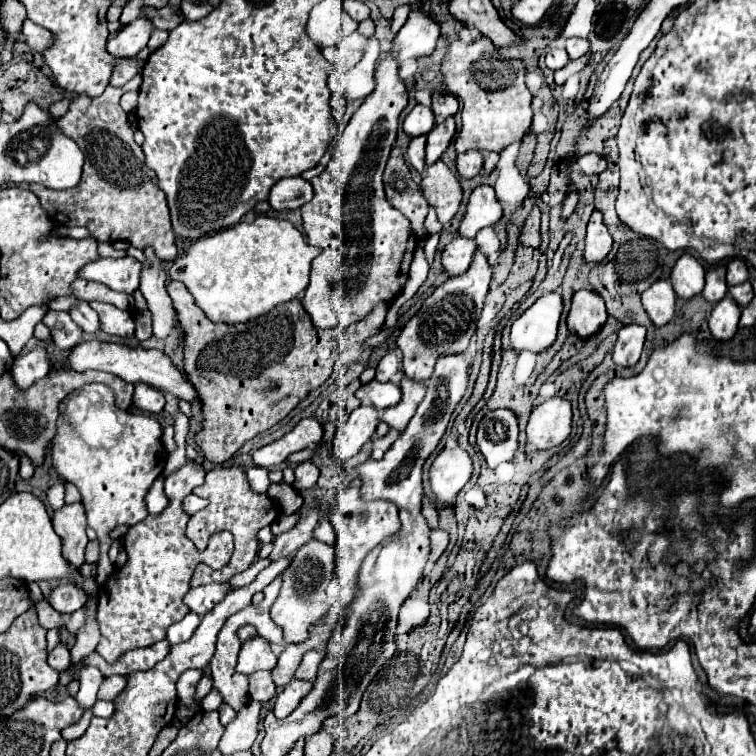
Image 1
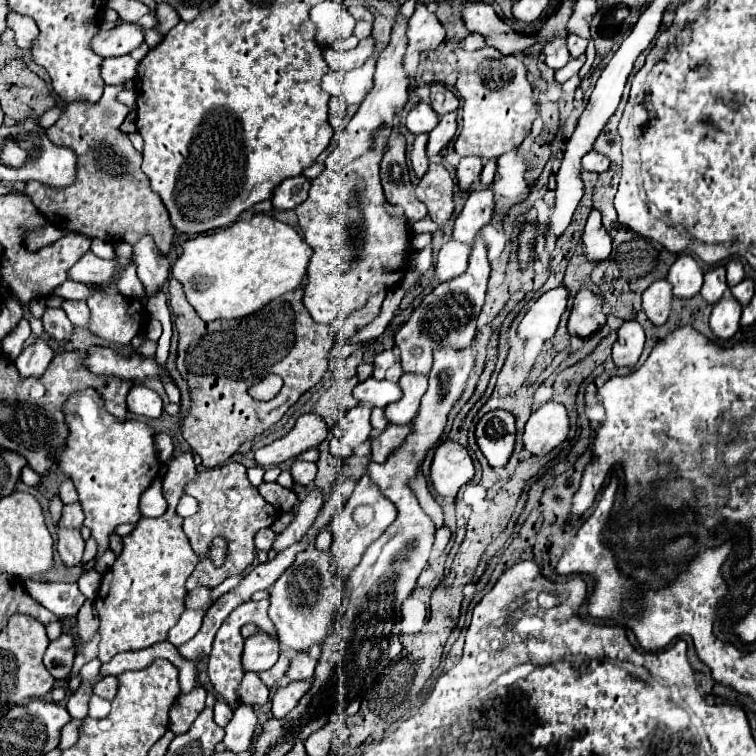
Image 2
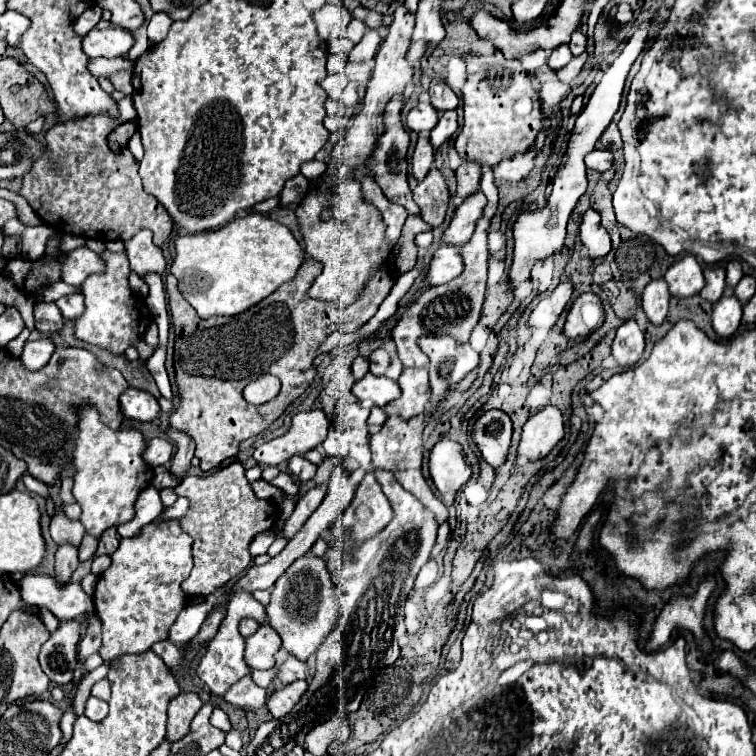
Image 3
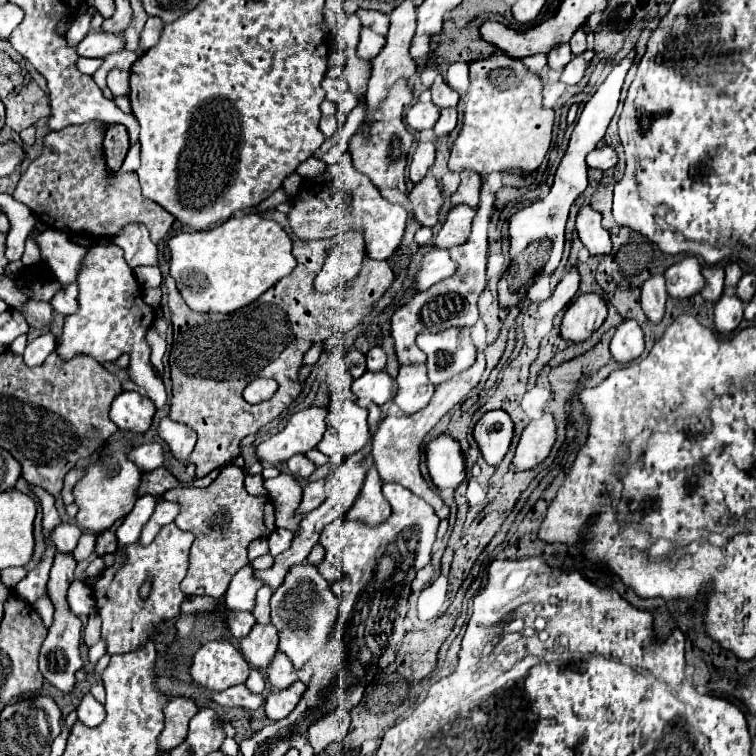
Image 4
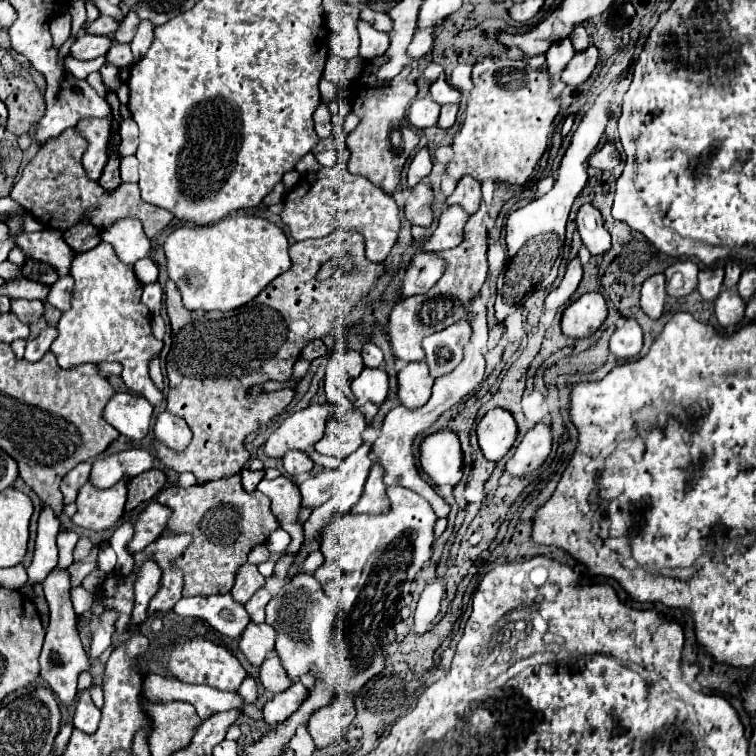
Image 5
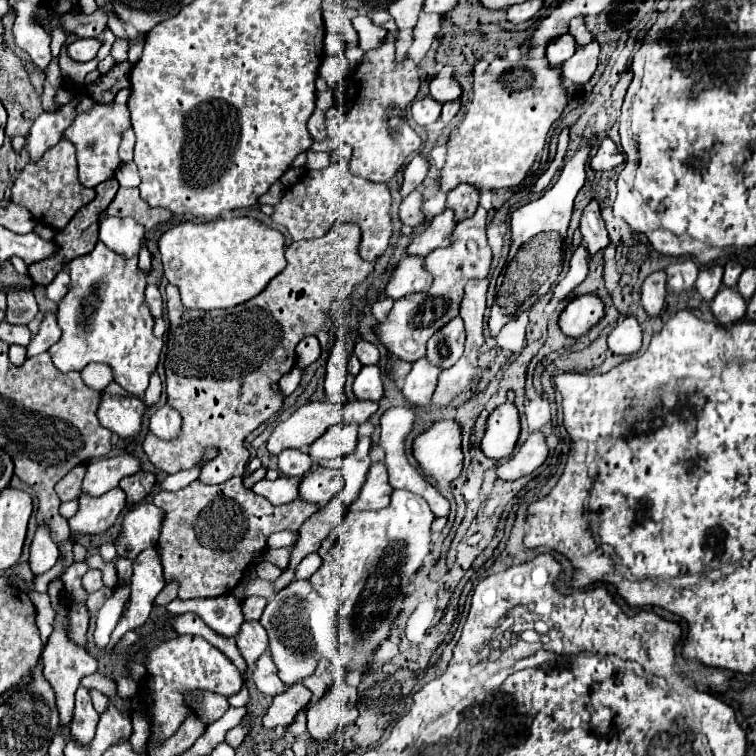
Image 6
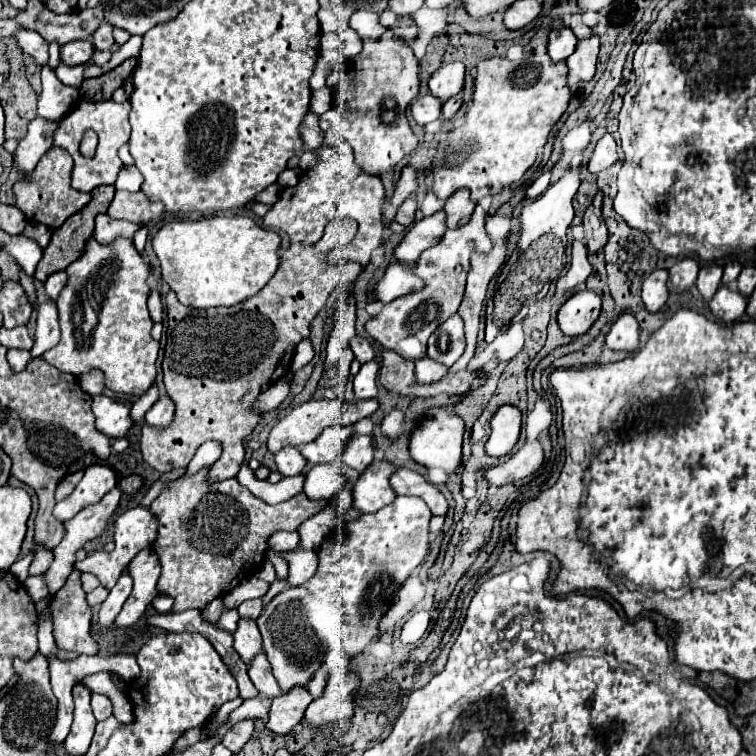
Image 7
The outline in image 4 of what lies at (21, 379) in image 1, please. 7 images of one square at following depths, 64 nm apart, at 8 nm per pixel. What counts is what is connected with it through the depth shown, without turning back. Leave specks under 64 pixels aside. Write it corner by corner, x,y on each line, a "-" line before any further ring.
50,332
42,334
36,340
28,342
24,350
24,362
28,366
40,366
54,350
56,350
56,338

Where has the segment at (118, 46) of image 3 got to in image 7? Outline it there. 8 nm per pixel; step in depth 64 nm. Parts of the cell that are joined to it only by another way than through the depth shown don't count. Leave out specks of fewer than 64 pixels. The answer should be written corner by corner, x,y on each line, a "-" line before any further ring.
72,40
60,48
60,58
62,62
76,66
76,64
86,64
94,56
94,44
90,40

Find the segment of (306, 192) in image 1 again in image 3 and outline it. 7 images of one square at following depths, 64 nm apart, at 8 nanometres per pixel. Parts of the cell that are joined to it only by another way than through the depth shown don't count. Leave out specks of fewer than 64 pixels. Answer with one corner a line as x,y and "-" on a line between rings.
298,174
298,176
294,176
294,178
290,178
286,184
284,184
284,188
282,188
282,192
280,192
280,208
286,208
286,206
290,206
290,204
300,204
302,202
302,198
306,196
306,192
308,192
308,188
310,188
310,182
308,182
308,178
306,176
302,176
302,174

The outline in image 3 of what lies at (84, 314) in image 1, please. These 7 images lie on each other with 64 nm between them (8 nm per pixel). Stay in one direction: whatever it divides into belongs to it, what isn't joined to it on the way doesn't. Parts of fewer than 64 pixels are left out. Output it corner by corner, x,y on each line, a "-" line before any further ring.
72,294
72,296
64,296
64,298
56,300
56,306
60,308
60,312
62,312
64,318
76,320
78,316
82,316
84,300
82,300
82,294

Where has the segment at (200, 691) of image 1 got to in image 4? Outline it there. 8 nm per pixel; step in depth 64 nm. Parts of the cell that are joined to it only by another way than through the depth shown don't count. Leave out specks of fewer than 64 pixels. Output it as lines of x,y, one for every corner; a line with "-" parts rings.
172,698
170,704
164,708
164,732
160,734
160,752
172,750
174,746
182,744
188,734
188,722
198,712
198,706
192,698

